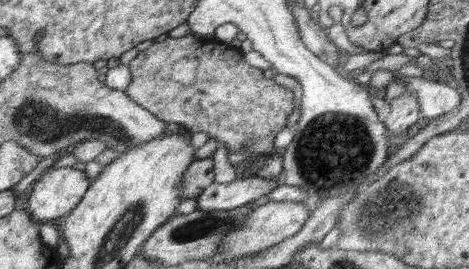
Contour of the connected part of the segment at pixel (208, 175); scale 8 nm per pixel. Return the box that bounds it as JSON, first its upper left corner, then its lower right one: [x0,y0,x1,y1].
[180,156,214,200]

